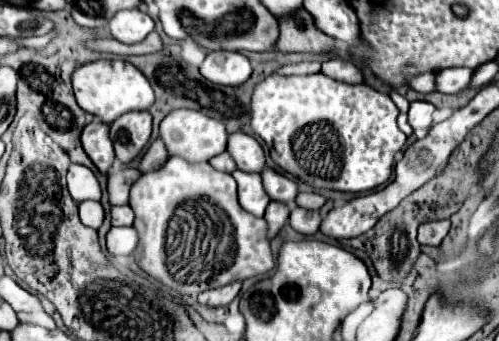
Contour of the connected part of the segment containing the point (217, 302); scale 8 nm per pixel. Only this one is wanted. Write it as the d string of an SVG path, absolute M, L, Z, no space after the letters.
M231 282L231 286L207 290L205 294L199 294L199 304L209 306L209 308L227 306L229 302L233 302L233 298L239 294L239 290L241 290L241 282Z

